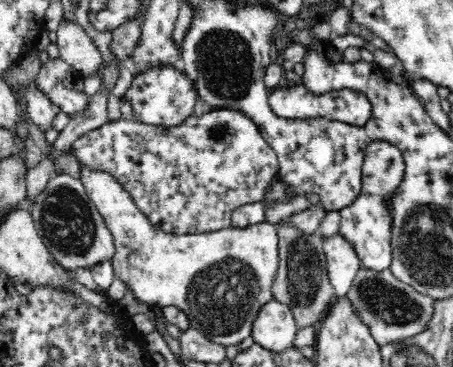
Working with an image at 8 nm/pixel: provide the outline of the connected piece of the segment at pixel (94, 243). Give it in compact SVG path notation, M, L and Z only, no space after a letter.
M64 173L55 175L44 192L37 196L29 213L44 246L63 268L90 270L100 262L112 261L116 256L114 237L81 180Z

